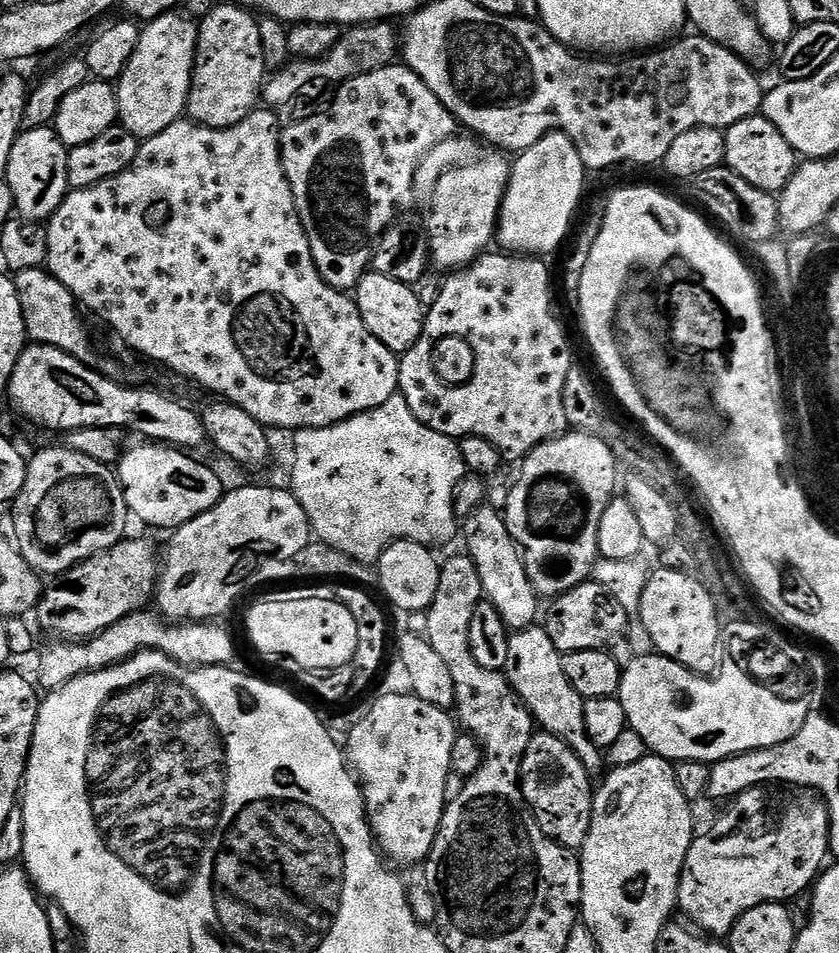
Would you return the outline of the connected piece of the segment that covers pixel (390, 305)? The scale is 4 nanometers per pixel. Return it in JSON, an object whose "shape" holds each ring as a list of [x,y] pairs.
{"shape":[[[374,270],[364,273],[364,277],[354,289],[354,299],[370,334],[382,342],[391,352],[403,354],[418,342],[424,333],[424,317],[426,304],[420,301],[417,289],[411,284],[394,282],[394,278],[386,278],[386,274],[378,274]]]}

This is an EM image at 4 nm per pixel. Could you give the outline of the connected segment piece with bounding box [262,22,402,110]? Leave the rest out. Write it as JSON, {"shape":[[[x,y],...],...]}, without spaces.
{"shape":[[[392,22],[358,24],[349,27],[341,35],[338,46],[334,46],[334,50],[330,50],[330,54],[326,54],[320,60],[293,59],[283,68],[271,73],[262,93],[263,103],[273,110],[281,110],[280,108],[284,107],[287,109],[294,104],[299,91],[305,89],[310,82],[322,79],[339,86],[350,78],[358,78],[362,74],[374,74],[374,70],[382,70],[386,66],[397,63],[402,48],[398,43],[396,26]]]}

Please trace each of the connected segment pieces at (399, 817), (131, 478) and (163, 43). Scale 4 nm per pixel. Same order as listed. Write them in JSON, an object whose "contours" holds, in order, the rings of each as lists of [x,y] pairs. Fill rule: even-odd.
{"contours":[[[[396,692],[393,696],[371,701],[366,718],[362,718],[362,722],[358,722],[358,726],[346,736],[346,759],[364,789],[364,803],[368,805],[368,823],[372,826],[373,837],[381,853],[393,865],[419,865],[427,861],[450,799],[448,776],[453,775],[452,755],[458,739],[457,721],[453,717],[451,720],[441,705],[426,702],[415,694],[407,695]]],[[[140,442],[121,455],[118,461],[120,485],[124,487],[124,497],[128,511],[144,524],[152,528],[175,530],[186,522],[206,514],[226,495],[226,487],[220,476],[212,468],[199,464],[195,455],[175,446]]],[[[179,11],[167,12],[143,25],[138,50],[134,50],[130,66],[126,66],[115,85],[119,123],[142,142],[162,134],[166,126],[177,124],[188,110],[200,29],[195,19],[180,15]]]]}

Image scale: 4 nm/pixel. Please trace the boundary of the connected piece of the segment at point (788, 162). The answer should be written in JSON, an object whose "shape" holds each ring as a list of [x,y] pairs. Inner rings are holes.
{"shape":[[[757,114],[730,126],[724,132],[724,164],[750,186],[779,194],[790,182],[798,167],[798,153],[782,138],[782,130],[762,114]]]}

